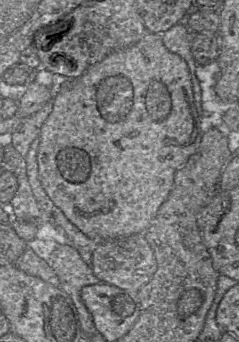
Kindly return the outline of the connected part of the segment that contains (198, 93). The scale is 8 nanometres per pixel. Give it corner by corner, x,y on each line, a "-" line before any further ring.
180,22
159,35
161,36
165,47
172,53
179,55
186,61
188,65
188,69
191,75
194,102
201,121
202,90
195,71
196,62
191,51
191,39
193,34
185,22

